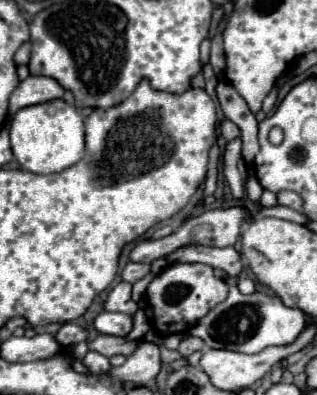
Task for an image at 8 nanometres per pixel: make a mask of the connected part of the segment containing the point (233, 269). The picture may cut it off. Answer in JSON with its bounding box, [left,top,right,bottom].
[198,247,244,277]

